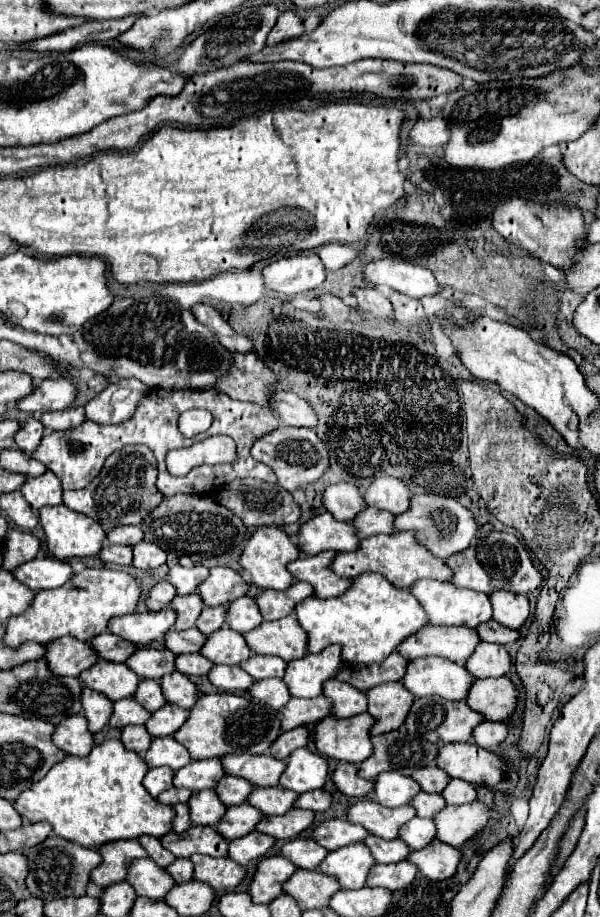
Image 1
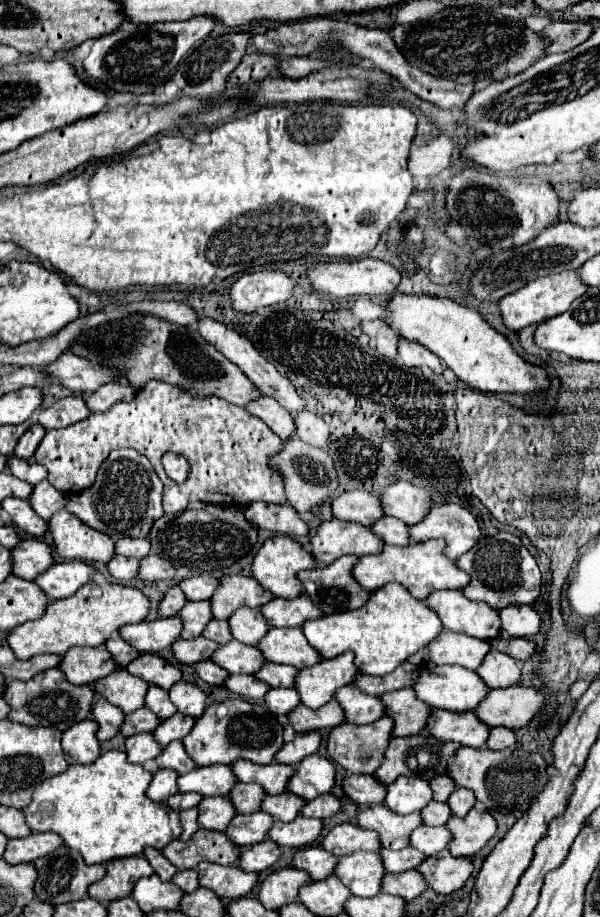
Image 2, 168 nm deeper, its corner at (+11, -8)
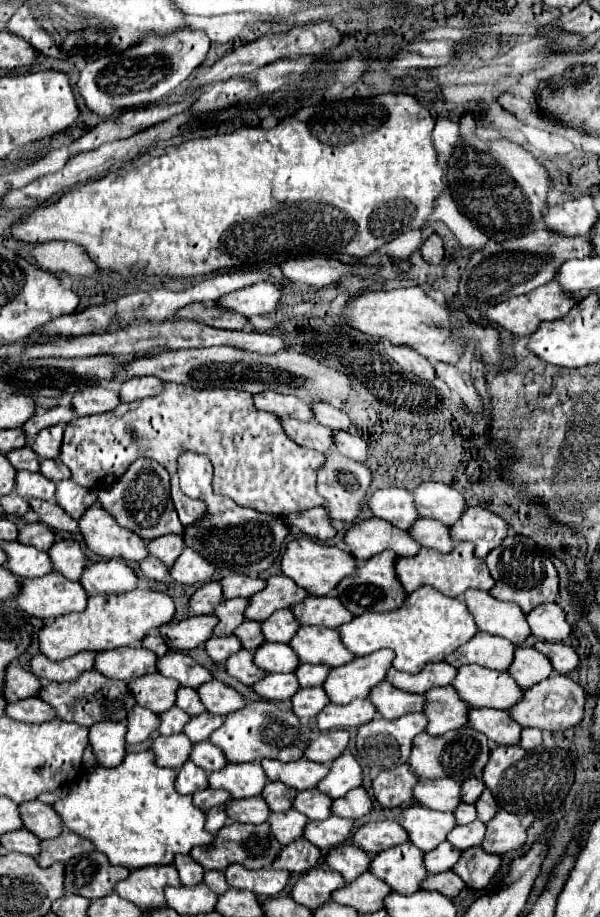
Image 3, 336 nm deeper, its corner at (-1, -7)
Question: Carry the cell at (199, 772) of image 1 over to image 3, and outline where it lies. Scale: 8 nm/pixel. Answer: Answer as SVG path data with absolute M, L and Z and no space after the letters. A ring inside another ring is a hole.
M260 761L252 763L228 763L222 771L210 775L212 789L226 789L234 799L256 797L264 791L268 777L260 765Z

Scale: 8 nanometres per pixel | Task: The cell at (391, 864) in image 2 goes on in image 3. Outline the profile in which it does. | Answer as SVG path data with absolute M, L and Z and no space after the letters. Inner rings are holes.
M446 841L446 843L438 845L434 851L426 853L426 867L428 867L430 873L448 871L448 869L452 869L452 867L458 863L460 855L462 855L462 851L456 849L456 847L452 847L452 845Z

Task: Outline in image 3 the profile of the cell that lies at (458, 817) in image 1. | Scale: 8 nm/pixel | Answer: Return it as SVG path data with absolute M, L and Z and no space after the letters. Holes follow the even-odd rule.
M500 811L486 827L488 831L486 831L486 839L482 841L482 849L496 853L496 855L522 849L528 839L526 827L522 825L516 813Z

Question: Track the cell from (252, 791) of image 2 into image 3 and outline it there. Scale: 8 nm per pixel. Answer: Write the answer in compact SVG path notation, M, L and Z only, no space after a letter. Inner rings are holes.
M270 781L270 783L266 783L262 797L266 799L268 807L278 813L278 811L290 811L292 809L292 801L296 799L296 793L298 791L294 791L292 787L288 787L280 781Z

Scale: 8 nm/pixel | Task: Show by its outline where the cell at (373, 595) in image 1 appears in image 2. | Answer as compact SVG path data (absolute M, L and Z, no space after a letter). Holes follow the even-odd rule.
M384 584L378 590L370 592L368 602L362 608L346 610L316 620L306 620L302 632L310 646L322 656L338 656L342 652L354 654L354 664L362 674L384 676L402 664L416 650L424 648L442 632L442 622L422 600L416 600L400 584Z

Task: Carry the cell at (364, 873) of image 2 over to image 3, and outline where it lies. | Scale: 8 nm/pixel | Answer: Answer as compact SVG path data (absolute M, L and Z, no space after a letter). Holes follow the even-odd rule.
M410 841L378 853L370 865L370 871L380 879L386 879L394 891L404 895L420 891L420 885L428 879L424 851L420 851Z

